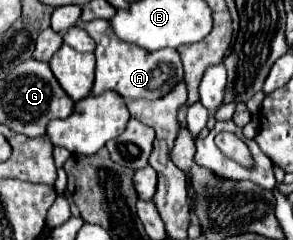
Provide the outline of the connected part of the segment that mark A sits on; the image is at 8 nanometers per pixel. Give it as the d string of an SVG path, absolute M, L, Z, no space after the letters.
M94 19L88 23L78 21L74 27L84 29L92 39L100 45L100 55L96 57L94 87L92 95L102 95L104 91L116 91L126 101L134 99L160 99L168 95L182 79L184 69L178 51L174 49L160 49L160 51L146 51L138 45L126 43L112 33L112 27L104 19Z

